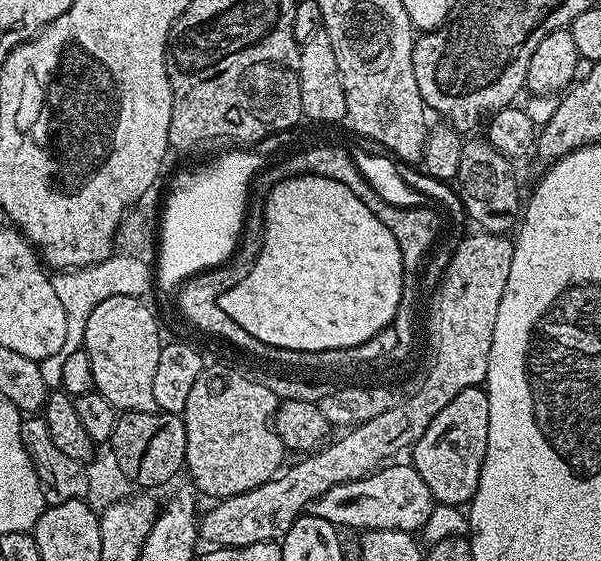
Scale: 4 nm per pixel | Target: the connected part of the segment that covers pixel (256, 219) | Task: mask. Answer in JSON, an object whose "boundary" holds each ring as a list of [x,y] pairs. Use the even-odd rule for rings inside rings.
{"boundary":[[[249,213],[244,220],[243,233],[239,236],[239,245],[230,257],[220,266],[212,269],[204,270],[200,274],[189,278],[180,286],[178,293],[175,295],[176,302],[180,305],[180,310],[184,313],[184,318],[192,326],[197,326],[200,330],[205,330],[208,334],[213,334],[216,338],[225,338],[228,342],[233,342],[236,346],[241,346],[244,352],[251,350],[261,350],[262,343],[254,340],[254,336],[250,336],[250,332],[246,332],[246,328],[238,328],[238,324],[234,324],[234,320],[230,320],[230,316],[226,316],[226,312],[222,312],[220,307],[220,297],[230,292],[230,288],[234,288],[234,284],[238,284],[241,280],[246,280],[246,275],[250,272],[250,268],[254,268],[254,260],[258,260],[258,256],[262,252],[262,244],[264,243],[264,216],[263,213]]]}

